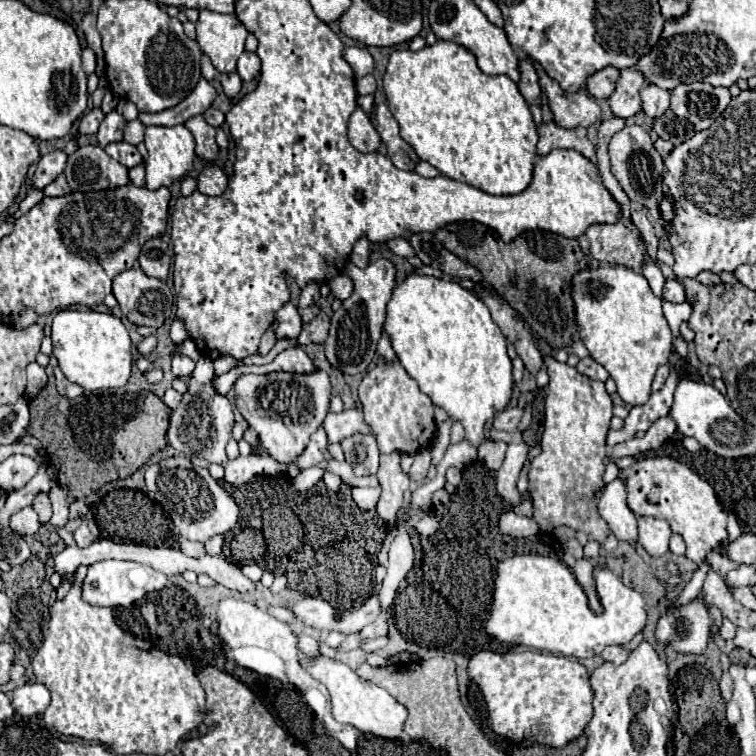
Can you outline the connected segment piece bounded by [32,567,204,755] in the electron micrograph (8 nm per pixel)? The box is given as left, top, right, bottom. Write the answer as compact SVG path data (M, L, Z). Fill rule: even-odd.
M78 567L76 581L68 595L50 607L48 633L32 659L36 681L46 685L52 693L52 703L44 711L42 719L48 727L54 727L62 735L80 737L84 741L98 741L118 755L164 755L204 721L204 689L196 673L186 667L180 657L168 655L156 649L150 641L122 631L116 625L110 607L88 605L80 593L86 571L88 567Z

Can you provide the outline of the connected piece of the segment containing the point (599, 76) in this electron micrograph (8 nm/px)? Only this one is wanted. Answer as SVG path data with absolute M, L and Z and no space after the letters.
M606 67L594 75L588 77L588 83L586 83L586 89L588 93L594 97L594 99L608 99L614 89L616 89L616 81L620 77L620 71L614 69L614 67Z

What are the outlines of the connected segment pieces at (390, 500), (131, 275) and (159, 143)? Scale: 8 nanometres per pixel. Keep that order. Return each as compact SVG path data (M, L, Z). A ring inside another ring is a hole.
M390 453L390 455L380 455L380 473L378 481L382 487L380 501L376 505L378 515L388 523L388 527L394 527L394 517L398 507L402 505L404 491L408 489L408 475L402 473L400 467L400 453Z
M134 265L132 269L122 271L118 277L114 277L112 295L116 297L122 313L134 325L146 325L146 327L158 329L168 317L172 317L172 309L174 309L172 291L168 289L168 285L164 281L148 277L146 273L142 273L142 269L138 265Z
M184 125L174 127L146 127L144 145L148 149L146 157L146 187L158 189L184 179L194 165L194 137Z

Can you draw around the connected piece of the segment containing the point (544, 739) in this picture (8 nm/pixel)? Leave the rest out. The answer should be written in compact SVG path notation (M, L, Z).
M480 651L470 657L468 677L480 687L484 695L490 729L514 741L516 745L530 747L534 743L540 743L548 747L564 747L566 743L580 737L584 733L584 727L592 719L592 689L588 681L588 671L572 657L538 651Z

